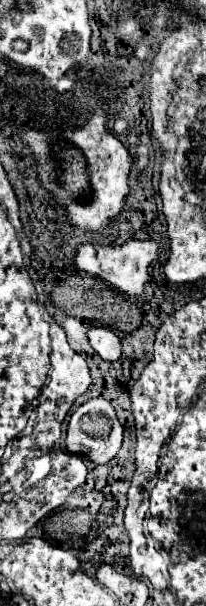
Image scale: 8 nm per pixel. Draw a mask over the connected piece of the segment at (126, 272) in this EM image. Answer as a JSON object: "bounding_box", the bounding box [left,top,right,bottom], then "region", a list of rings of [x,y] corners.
{"bounding_box":[74,238,158,296],"region":[[[130,238],[120,246],[114,246],[114,244],[96,246],[94,242],[84,242],[84,244],[78,244],[76,254],[74,254],[74,262],[80,270],[106,280],[116,290],[126,292],[128,296],[140,296],[144,292],[144,284],[148,280],[148,266],[156,258],[156,254],[158,254],[158,246],[152,240],[146,242],[146,240]]]}

